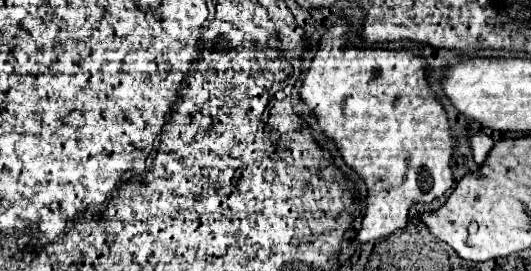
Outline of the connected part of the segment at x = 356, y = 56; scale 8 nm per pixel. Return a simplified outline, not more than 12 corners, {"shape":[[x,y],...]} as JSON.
{"shape":[[344,47],[304,75],[366,183],[356,239],[404,229],[452,187],[446,111],[406,51]]}

